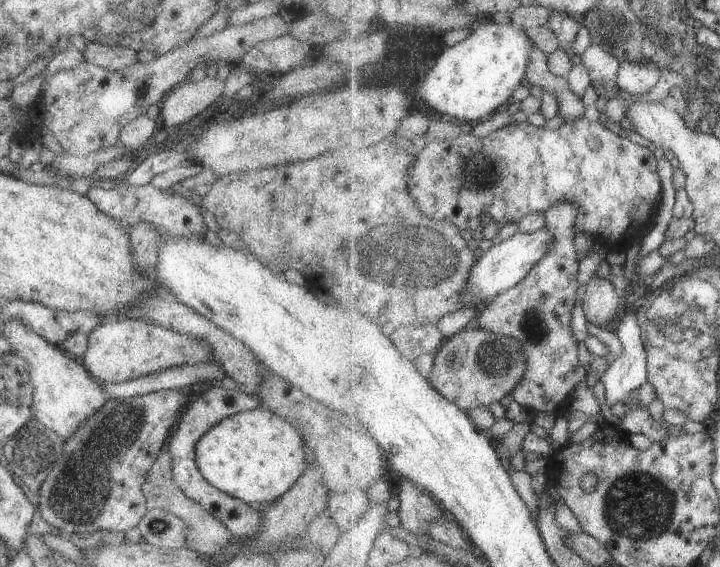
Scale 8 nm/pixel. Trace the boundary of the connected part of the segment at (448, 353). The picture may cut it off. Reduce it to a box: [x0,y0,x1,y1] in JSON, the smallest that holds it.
[428,328,528,411]

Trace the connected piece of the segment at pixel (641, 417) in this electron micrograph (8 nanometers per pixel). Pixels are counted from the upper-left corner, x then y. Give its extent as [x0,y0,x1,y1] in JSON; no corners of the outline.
[620,407,669,442]

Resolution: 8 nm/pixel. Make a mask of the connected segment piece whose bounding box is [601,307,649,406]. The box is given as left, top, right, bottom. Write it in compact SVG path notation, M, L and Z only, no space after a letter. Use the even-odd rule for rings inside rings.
M630 307L624 309L617 322L616 332L623 344L623 352L618 357L613 357L610 360L609 368L601 377L601 381L605 386L605 401L609 406L612 406L615 402L623 402L630 392L633 392L639 386L643 386L649 380L647 344L638 323L637 311Z

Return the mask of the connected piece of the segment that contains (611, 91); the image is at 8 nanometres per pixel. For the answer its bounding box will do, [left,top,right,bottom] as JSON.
[581,44,622,102]

